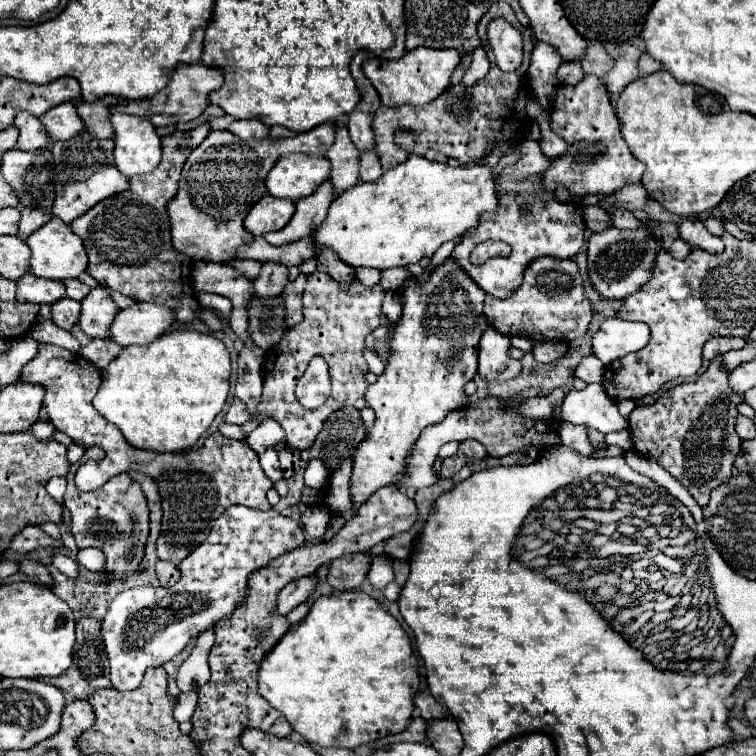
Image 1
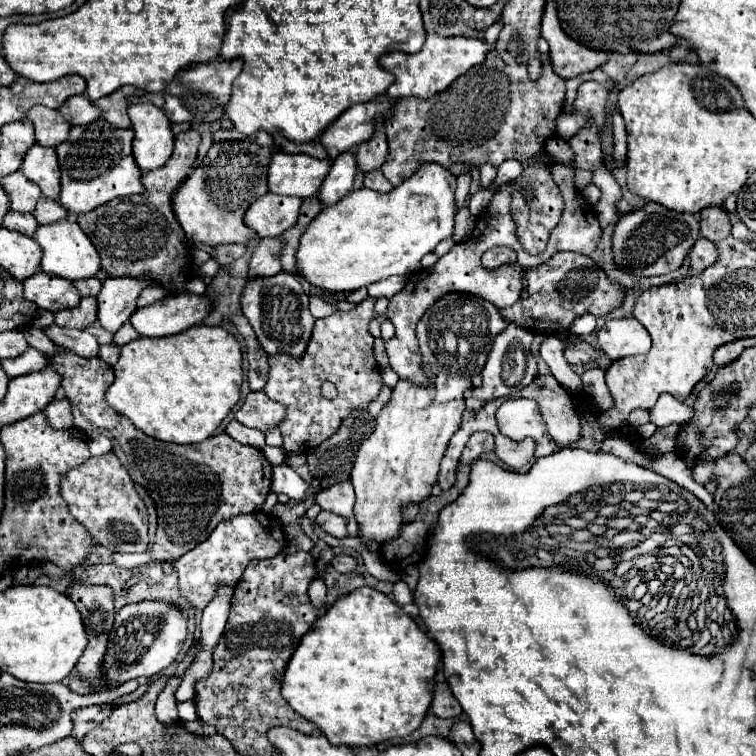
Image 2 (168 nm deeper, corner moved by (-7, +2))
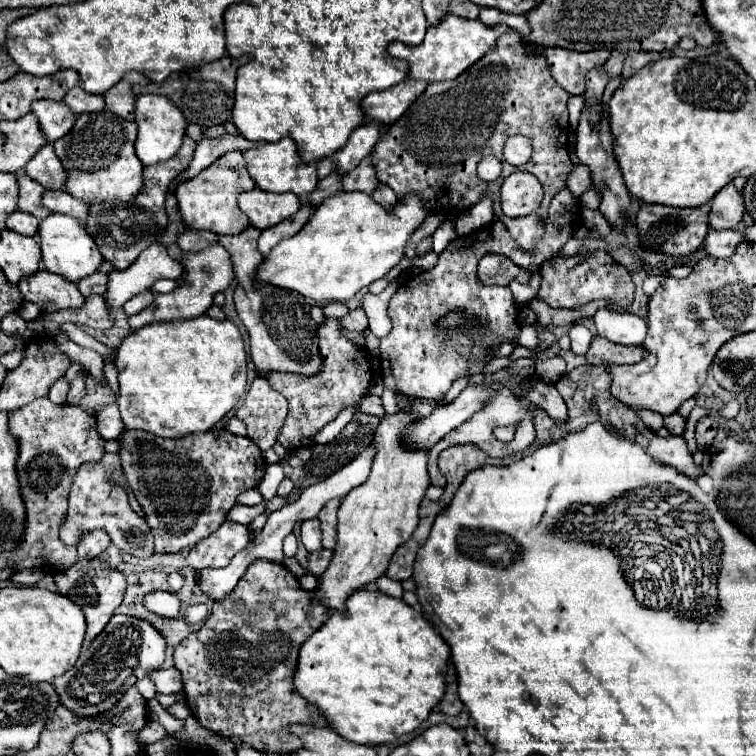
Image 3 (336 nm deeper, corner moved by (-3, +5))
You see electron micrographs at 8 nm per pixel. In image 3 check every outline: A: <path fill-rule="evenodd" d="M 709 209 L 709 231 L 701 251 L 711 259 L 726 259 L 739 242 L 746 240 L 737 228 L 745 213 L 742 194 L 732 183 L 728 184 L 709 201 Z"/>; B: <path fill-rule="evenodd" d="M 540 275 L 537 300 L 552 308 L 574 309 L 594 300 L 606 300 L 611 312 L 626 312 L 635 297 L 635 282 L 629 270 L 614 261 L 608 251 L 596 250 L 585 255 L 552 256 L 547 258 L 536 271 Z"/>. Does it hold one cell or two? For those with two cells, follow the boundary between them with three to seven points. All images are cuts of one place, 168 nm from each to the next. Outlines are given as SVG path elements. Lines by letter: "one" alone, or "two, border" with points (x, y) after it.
A: two, border (737, 228), (725, 230), (709, 229)
B: one

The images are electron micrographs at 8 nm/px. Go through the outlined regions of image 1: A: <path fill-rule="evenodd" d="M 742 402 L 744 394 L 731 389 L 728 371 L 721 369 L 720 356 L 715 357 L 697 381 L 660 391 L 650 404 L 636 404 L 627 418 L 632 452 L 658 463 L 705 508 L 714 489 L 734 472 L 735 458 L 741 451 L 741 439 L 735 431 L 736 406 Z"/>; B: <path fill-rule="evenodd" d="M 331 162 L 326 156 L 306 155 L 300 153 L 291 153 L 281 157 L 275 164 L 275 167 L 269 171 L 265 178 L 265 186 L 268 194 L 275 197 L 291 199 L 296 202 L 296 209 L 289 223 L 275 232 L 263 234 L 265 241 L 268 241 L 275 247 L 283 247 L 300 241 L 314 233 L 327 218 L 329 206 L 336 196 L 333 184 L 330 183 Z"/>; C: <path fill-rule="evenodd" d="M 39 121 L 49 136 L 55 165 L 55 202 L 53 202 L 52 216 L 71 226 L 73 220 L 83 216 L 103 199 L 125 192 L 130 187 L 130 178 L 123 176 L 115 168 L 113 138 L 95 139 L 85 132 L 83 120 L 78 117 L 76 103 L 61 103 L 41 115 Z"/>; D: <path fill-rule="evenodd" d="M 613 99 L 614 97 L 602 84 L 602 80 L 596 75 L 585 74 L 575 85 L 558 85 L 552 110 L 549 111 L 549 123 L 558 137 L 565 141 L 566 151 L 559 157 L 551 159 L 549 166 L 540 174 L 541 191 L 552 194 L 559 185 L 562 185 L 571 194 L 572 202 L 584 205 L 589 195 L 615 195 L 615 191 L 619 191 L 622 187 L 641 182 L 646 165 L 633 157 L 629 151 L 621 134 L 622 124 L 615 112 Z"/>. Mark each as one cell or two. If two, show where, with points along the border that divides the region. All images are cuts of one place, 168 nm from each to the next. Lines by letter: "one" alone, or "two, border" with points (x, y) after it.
A: one
B: two, border (329, 180), (325, 180), (312, 193), (301, 197), (296, 202)
C: two, border (83, 130), (66, 140), (57, 140), (51, 143)
D: one

